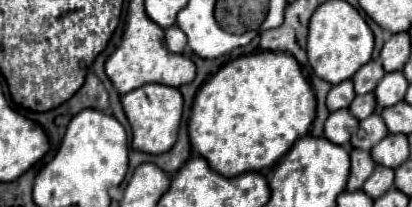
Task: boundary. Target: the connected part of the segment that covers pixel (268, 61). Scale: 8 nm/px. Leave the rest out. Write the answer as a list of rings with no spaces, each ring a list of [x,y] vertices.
[[[256,51],[242,55],[218,69],[196,93],[192,117],[188,123],[192,149],[224,177],[236,177],[246,171],[260,171],[280,161],[296,139],[308,135],[316,117],[316,97],[304,79],[298,61],[290,53]]]

